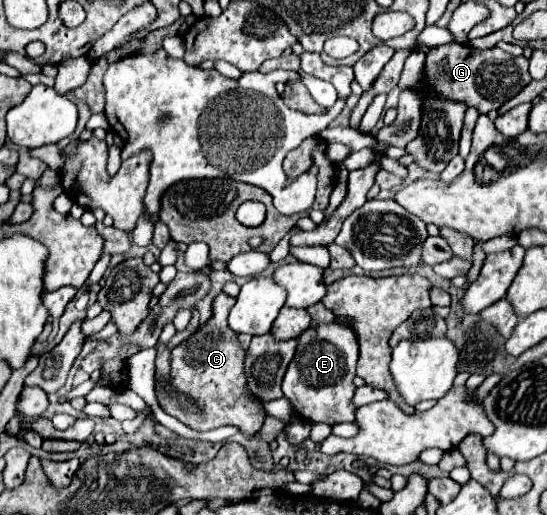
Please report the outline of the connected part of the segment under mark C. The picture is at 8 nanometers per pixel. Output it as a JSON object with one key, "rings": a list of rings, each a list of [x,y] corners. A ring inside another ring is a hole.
{"rings":[[[219,294],[213,300],[213,316],[205,324],[199,324],[197,332],[191,338],[187,338],[183,344],[179,344],[171,350],[171,372],[169,372],[167,378],[155,380],[155,392],[159,396],[161,408],[169,416],[175,416],[177,420],[181,420],[185,426],[189,426],[193,430],[213,430],[213,428],[219,428],[219,426],[237,426],[245,436],[253,436],[263,426],[265,410],[263,410],[261,404],[257,404],[253,400],[253,396],[247,388],[245,366],[243,366],[245,350],[241,348],[241,344],[237,340],[237,334],[233,330],[229,330],[229,324],[227,324],[227,316],[229,316],[229,310],[233,308],[233,304],[235,304],[235,298],[231,298],[227,294]],[[179,394],[185,394],[189,398],[189,402],[195,406],[195,410],[183,408],[177,400]]]}

